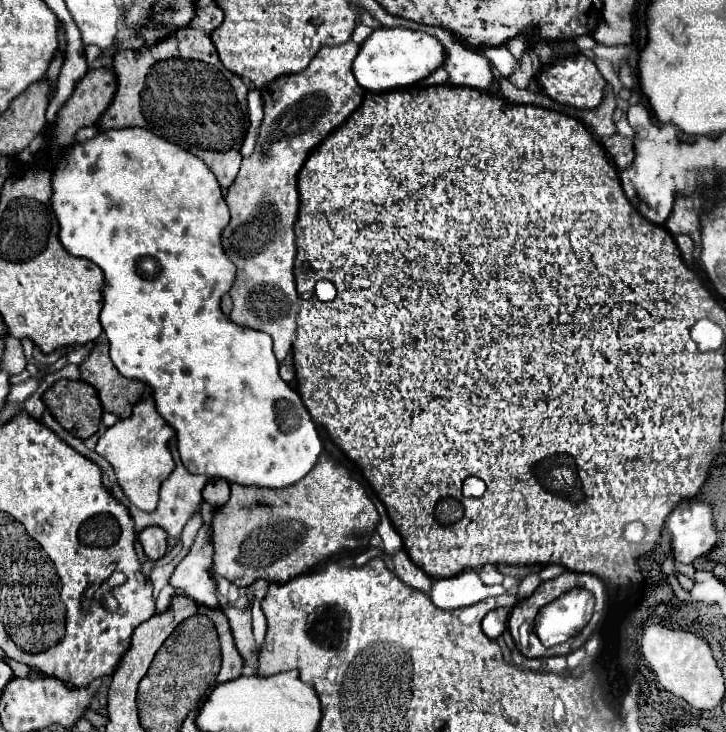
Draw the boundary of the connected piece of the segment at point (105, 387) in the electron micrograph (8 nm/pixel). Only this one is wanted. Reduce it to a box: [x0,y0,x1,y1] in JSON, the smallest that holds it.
[79,344,145,420]

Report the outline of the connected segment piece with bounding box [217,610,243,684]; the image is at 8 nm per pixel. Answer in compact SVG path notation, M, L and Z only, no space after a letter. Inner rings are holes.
M219 610L219 614L221 614L221 654L223 654L223 664L221 664L221 672L217 676L219 676L219 684L221 684L221 682L235 680L235 678L241 676L243 658L239 656L239 652L235 648L227 618L223 616L221 610Z

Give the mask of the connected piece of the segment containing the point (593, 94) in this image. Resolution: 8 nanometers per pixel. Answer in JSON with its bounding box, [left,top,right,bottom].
[537,54,605,110]

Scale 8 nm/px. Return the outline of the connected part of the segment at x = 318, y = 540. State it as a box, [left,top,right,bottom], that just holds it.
[211,454,377,586]

